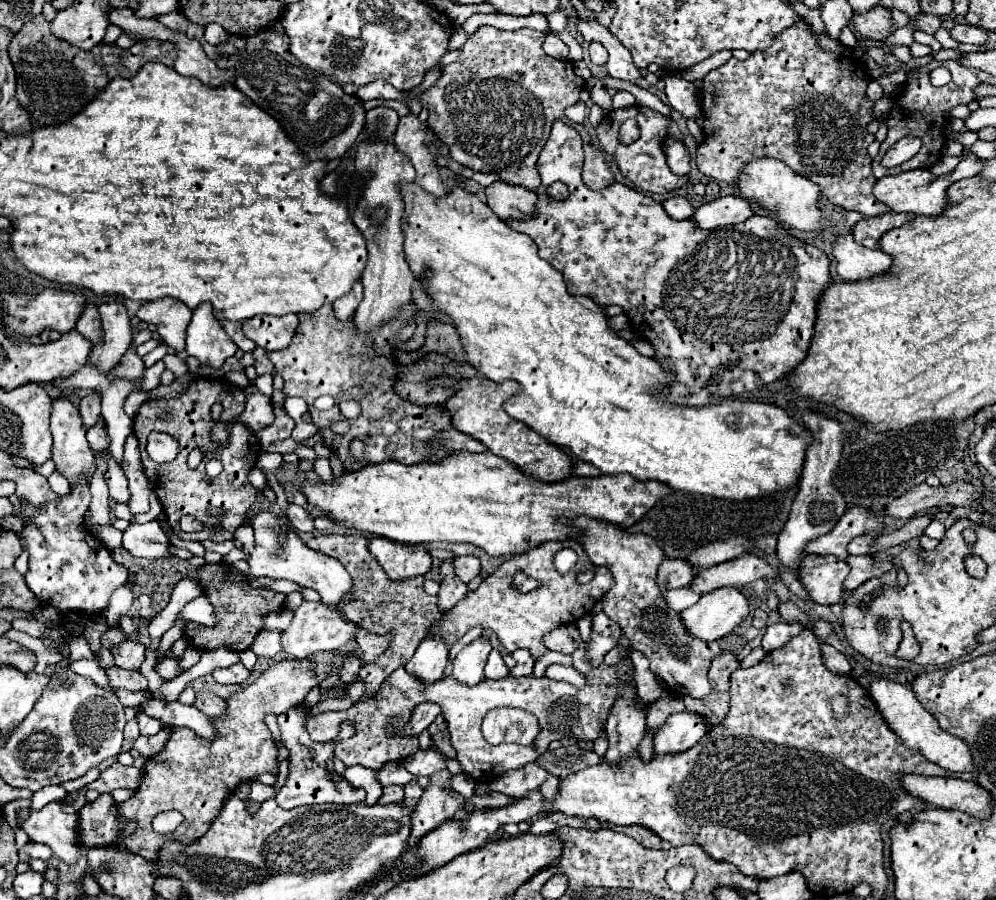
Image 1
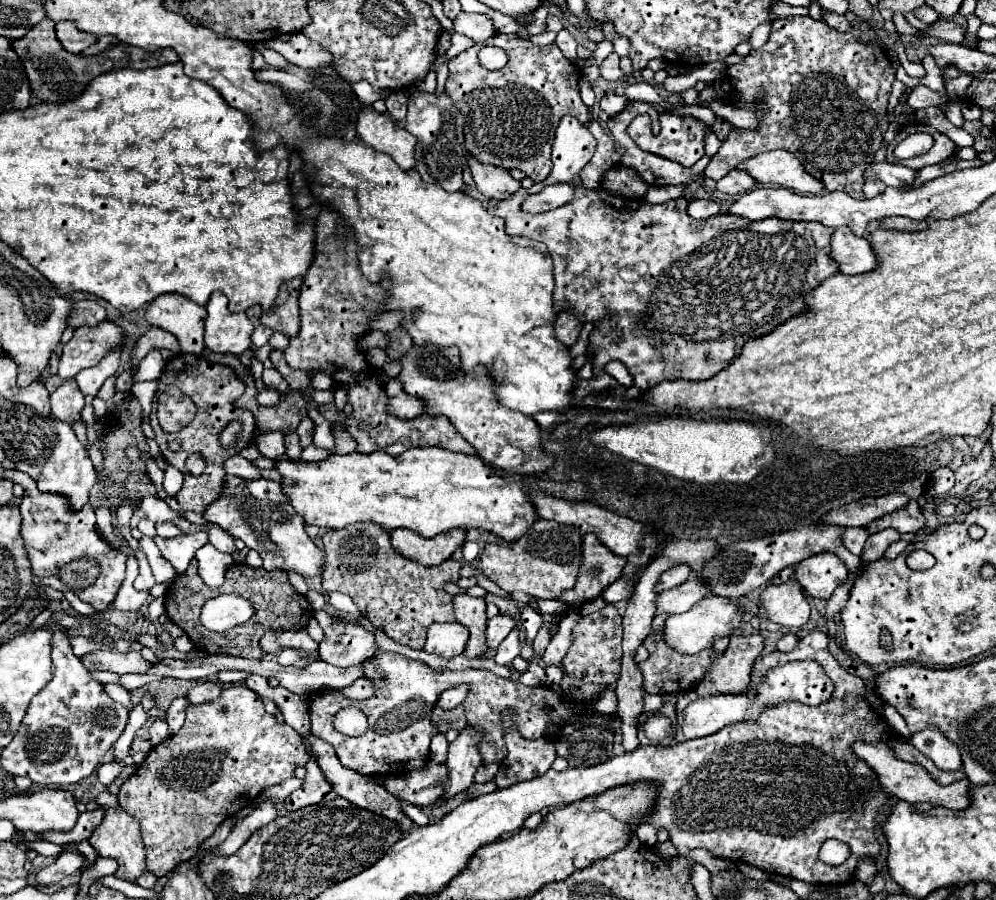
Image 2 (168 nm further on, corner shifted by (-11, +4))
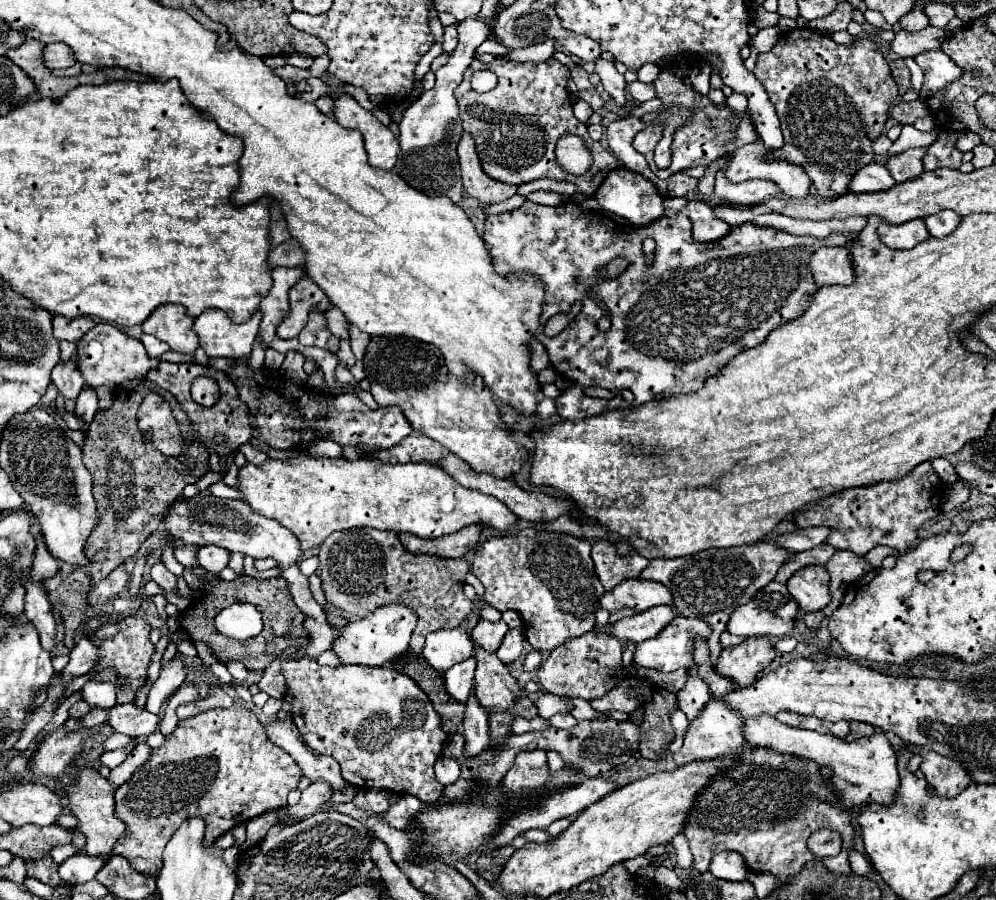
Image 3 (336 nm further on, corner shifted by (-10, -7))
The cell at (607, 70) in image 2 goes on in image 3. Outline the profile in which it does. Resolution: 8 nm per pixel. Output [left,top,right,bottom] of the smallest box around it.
[596,58,626,106]

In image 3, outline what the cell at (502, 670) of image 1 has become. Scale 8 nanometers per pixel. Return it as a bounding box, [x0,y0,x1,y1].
[496,628,524,664]

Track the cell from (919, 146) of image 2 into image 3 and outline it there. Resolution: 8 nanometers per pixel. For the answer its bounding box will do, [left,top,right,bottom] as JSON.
[922,132,962,170]

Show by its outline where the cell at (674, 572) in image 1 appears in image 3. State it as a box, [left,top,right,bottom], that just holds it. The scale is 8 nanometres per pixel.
[600,580,672,612]

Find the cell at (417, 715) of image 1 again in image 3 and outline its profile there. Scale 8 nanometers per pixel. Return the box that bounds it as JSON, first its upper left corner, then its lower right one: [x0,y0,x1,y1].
[444,658,474,704]

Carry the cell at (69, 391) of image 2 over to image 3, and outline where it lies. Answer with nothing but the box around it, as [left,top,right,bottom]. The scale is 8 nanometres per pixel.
[52,360,84,400]

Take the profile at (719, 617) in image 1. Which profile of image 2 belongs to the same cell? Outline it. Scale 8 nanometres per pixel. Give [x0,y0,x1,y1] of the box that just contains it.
[663,595,743,655]

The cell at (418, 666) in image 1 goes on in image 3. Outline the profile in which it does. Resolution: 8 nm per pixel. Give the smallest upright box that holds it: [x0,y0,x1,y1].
[422,626,472,672]

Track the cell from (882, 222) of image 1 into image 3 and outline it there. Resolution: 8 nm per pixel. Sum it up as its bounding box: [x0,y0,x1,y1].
[878,220,930,248]

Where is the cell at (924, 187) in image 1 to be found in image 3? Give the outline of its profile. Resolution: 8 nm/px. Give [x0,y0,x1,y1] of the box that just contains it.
[850,164,894,192]

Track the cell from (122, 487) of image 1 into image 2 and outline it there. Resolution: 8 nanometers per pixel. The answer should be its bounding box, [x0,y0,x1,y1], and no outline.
[141,497,205,533]

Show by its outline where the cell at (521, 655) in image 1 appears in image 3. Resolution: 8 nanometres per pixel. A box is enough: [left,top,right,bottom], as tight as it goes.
[472,526,604,652]

